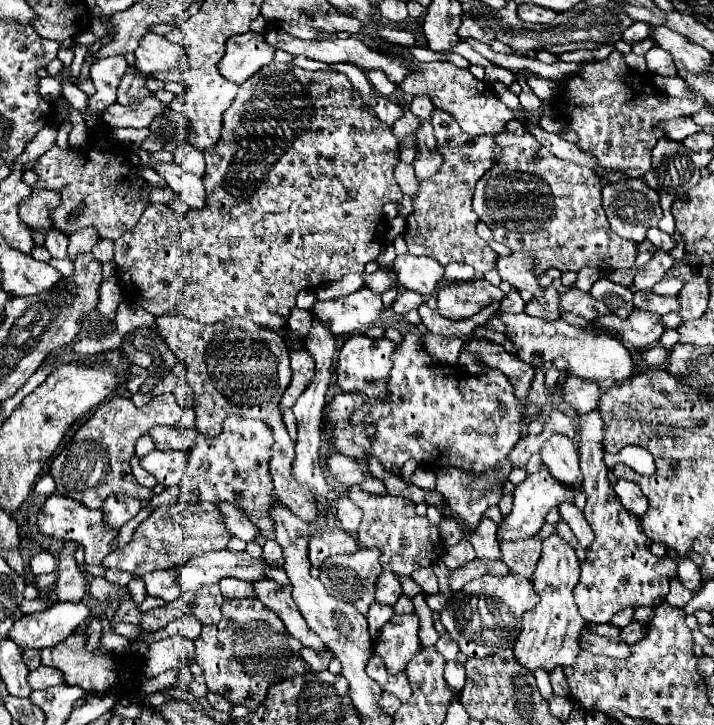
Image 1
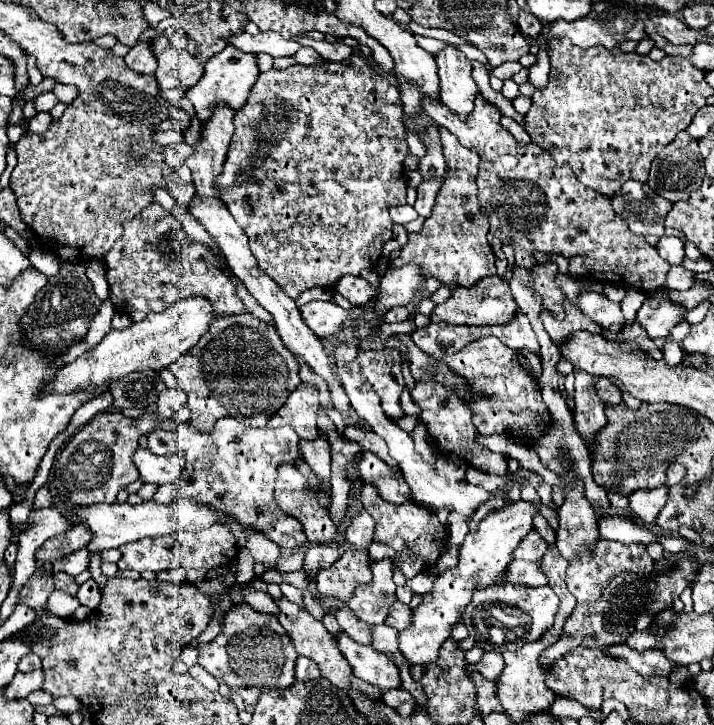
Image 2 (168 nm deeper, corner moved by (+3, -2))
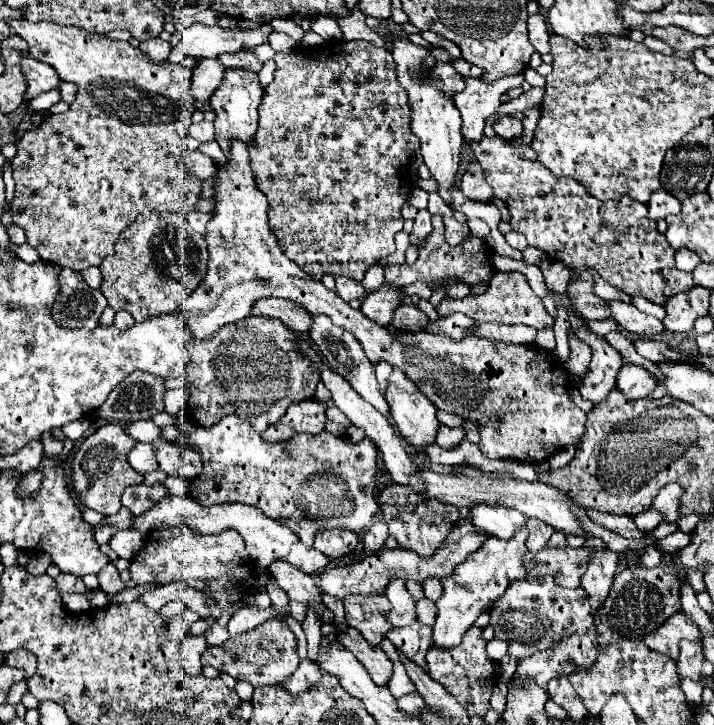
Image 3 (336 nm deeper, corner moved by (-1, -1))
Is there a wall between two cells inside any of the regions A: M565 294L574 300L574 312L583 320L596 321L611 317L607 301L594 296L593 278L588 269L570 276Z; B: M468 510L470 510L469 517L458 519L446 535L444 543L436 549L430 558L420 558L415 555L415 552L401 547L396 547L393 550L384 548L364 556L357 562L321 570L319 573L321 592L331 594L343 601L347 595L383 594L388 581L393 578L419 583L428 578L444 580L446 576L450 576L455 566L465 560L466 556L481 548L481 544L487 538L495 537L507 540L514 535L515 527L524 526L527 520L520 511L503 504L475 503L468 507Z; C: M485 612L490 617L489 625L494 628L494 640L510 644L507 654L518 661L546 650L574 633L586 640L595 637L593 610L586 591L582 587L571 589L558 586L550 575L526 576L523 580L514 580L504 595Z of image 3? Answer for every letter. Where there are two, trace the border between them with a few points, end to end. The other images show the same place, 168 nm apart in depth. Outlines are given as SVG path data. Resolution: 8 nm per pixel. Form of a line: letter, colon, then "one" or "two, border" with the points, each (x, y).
A: one
B: two, border (469, 517), (471, 526), (476, 531), (489, 536)
C: one

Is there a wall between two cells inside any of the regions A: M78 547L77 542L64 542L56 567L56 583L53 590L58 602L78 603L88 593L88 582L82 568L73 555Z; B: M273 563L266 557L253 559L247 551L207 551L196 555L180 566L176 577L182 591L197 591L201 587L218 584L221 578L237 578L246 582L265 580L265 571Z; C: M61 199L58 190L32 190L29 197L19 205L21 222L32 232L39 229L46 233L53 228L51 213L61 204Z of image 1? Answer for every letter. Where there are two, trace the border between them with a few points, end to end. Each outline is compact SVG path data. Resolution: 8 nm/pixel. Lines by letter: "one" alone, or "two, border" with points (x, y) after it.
A: one
B: one
C: one

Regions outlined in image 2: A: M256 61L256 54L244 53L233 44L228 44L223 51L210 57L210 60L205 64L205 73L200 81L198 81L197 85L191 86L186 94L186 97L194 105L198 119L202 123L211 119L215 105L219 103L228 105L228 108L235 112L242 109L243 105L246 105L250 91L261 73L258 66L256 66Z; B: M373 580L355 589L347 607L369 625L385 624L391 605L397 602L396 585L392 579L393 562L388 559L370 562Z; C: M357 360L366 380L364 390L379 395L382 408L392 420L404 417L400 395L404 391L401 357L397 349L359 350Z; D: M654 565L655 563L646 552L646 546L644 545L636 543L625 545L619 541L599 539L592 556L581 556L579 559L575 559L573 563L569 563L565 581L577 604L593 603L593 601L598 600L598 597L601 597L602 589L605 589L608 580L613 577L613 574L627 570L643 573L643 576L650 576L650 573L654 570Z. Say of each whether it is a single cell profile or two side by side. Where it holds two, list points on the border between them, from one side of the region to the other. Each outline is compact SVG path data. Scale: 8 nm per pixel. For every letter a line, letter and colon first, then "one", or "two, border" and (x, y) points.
A: one
B: one
C: one
D: one

